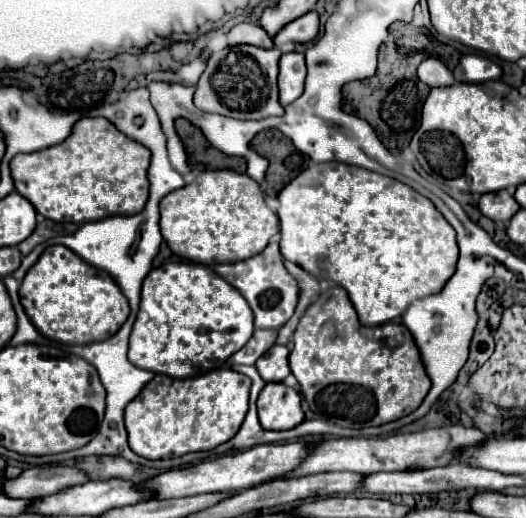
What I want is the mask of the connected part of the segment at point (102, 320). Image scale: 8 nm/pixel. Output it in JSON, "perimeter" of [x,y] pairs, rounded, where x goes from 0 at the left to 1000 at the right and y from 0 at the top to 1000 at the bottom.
{"perimeter":[[[91,475],[38,552],[38,583],[80,649],[114,664],[171,664],[209,653],[243,614],[243,579],[205,525],[171,514],[125,475]]]}

